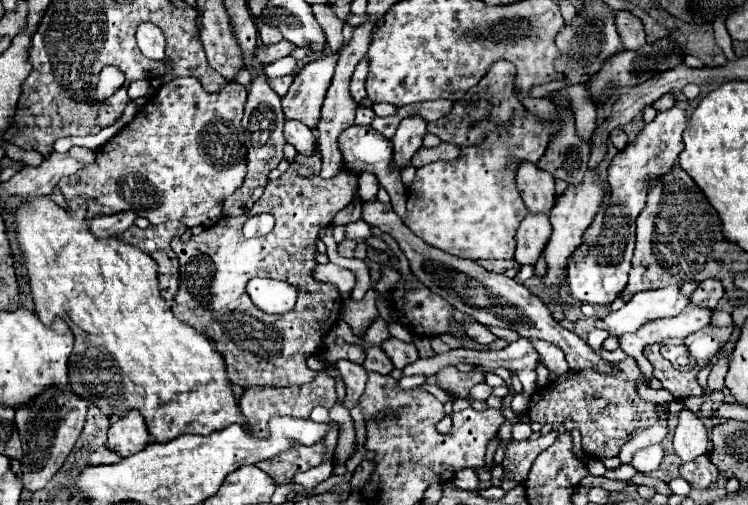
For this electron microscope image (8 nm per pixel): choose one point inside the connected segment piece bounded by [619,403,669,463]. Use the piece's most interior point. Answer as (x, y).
(656, 434)

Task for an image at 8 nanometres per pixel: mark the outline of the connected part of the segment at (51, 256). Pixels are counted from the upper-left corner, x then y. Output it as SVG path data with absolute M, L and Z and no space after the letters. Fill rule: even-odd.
M49 197L31 199L15 211L15 225L17 239L27 261L31 295L39 319L47 327L55 321L55 317L65 319L75 335L73 353L81 353L93 347L103 347L107 353L111 353L71 355L71 391L77 397L87 399L91 405L99 407L103 415L113 421L137 409L145 417L147 429L157 443L167 443L185 433L209 435L213 431L225 429L231 423L237 423L251 433L251 427L247 425L247 419L239 409L239 401L233 395L223 357L215 351L213 343L205 335L179 321L171 313L171 309L165 307L167 303L161 297L157 283L157 263L143 251L121 243L117 237L103 239L99 243L87 227L85 199L73 199L67 205L69 211L55 205Z

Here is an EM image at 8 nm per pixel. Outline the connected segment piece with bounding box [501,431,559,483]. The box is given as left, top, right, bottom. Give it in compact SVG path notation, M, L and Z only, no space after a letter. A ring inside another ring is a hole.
M549 431L543 433L539 437L527 439L527 441L509 441L509 445L505 447L505 459L501 463L501 467L505 469L503 479L511 479L515 483L523 483L529 475L531 463L535 461L535 457L545 451L547 447L553 445L553 441L557 439L557 431Z

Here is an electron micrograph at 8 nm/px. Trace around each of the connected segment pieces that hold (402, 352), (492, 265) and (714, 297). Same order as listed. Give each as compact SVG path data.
M395 337L387 339L381 345L381 349L389 355L389 359L393 361L393 365L397 369L403 369L403 367L407 367L407 365L411 365L411 363L415 363L419 359L419 353L417 353L413 343L403 343L403 341L395 339Z
M511 259L511 261L477 261L481 263L487 271L493 271L493 273L505 273L507 277L515 277L517 271L519 271L519 265Z
M709 279L703 281L699 285L699 289L691 295L691 303L697 307L705 307L705 309L715 309L715 305L719 303L719 299L723 297L723 285L717 279Z

